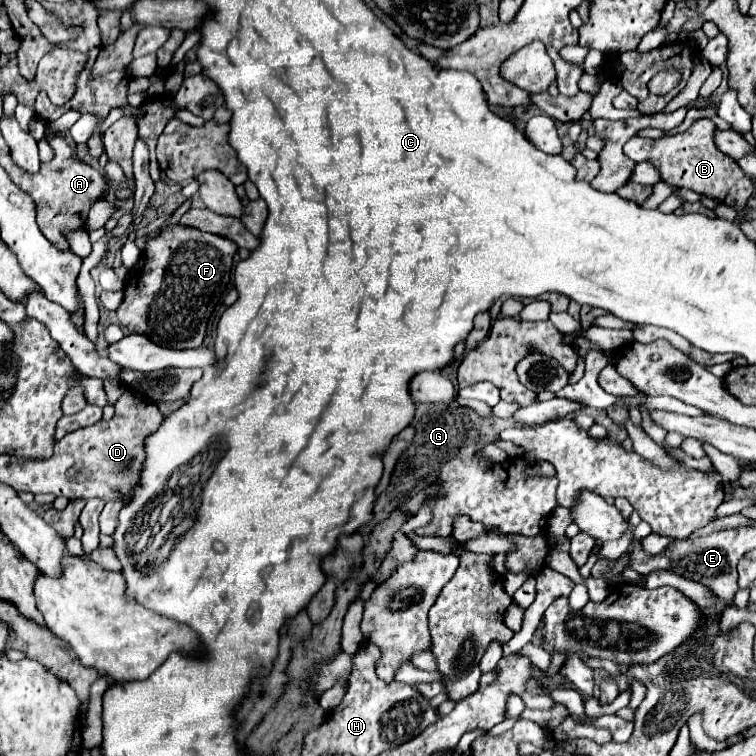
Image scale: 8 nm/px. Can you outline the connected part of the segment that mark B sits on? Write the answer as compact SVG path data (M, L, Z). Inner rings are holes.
M703 118L703 120L697 120L683 134L677 134L671 138L649 140L649 138L635 136L625 144L625 154L633 162L645 162L645 160L653 162L659 168L663 182L675 188L689 188L697 194L711 196L717 202L741 212L749 196L753 194L755 186L753 186L753 180L747 178L743 170L739 170L739 164L715 146L715 130L717 129L715 122Z

